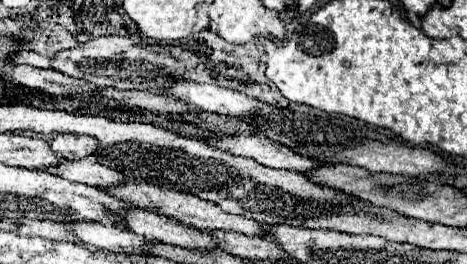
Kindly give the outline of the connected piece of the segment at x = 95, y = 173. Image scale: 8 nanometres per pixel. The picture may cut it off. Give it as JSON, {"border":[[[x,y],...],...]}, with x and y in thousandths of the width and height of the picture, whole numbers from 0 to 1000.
{"border":[[[201,587],[171,602],[171,610],[133,602],[124,625],[107,625],[94,648],[124,663],[124,670],[137,670],[158,693],[206,701],[206,708],[248,701],[253,686],[266,686],[266,670],[257,655],[244,655],[244,640],[227,640],[223,625],[210,625],[210,610],[201,610]]]}

